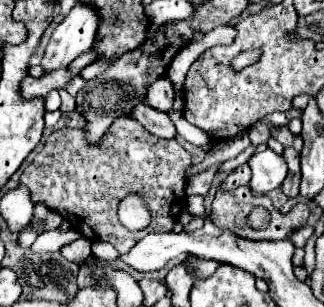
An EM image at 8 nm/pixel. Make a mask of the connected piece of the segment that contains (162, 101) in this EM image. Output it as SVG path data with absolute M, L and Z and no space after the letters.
M160 76L146 92L146 100L148 104L152 104L152 108L160 108L162 112L168 112L172 108L172 82L168 76Z

